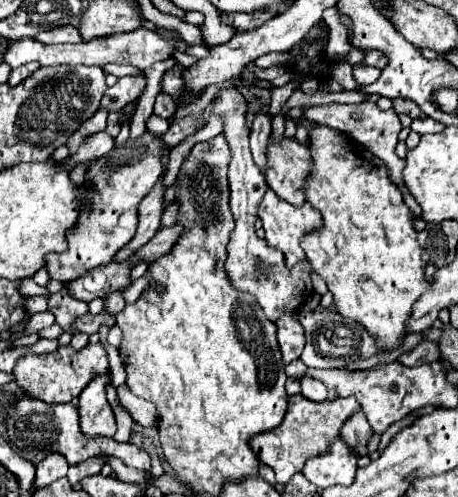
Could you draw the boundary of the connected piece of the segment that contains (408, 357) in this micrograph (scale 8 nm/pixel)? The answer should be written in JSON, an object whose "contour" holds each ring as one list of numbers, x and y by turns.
{"contour":[[423,340,419,346,415,346,413,350,401,354,397,360,405,366,417,366,417,364,431,364,435,360,441,358,439,352,439,344,431,342,431,340]]}

